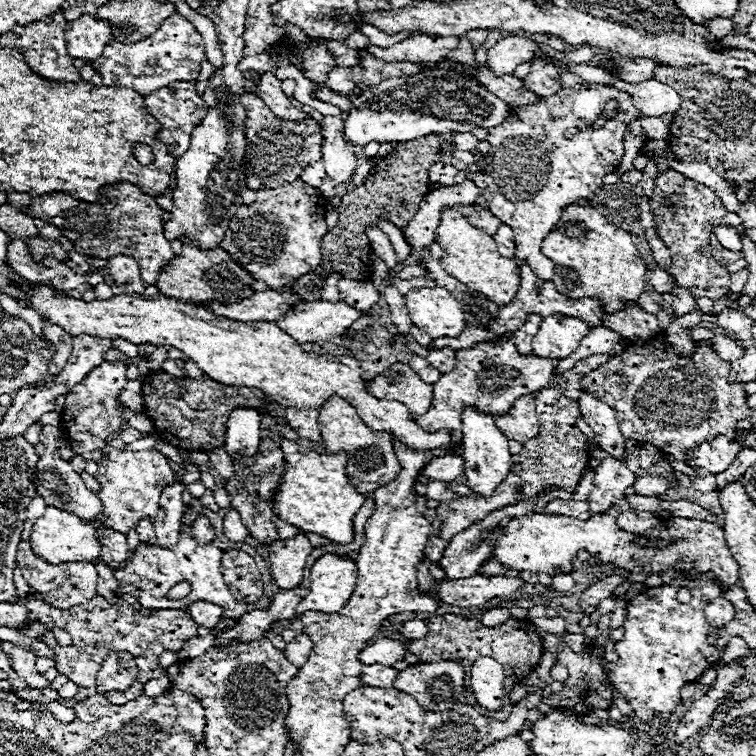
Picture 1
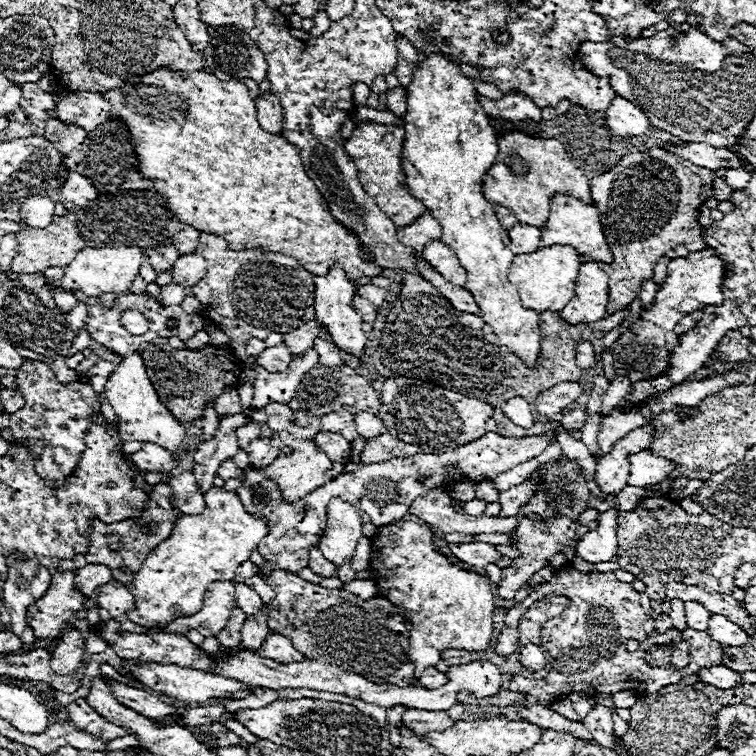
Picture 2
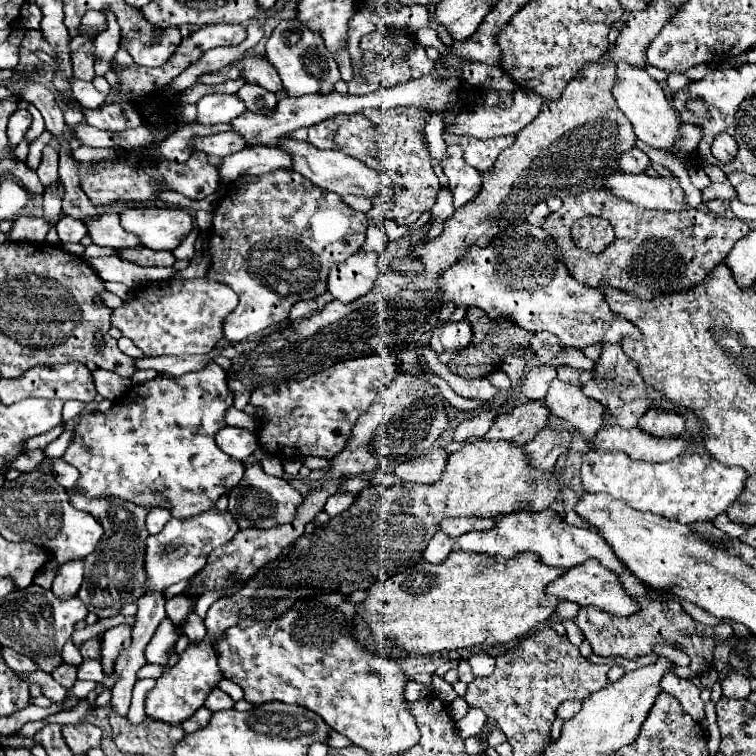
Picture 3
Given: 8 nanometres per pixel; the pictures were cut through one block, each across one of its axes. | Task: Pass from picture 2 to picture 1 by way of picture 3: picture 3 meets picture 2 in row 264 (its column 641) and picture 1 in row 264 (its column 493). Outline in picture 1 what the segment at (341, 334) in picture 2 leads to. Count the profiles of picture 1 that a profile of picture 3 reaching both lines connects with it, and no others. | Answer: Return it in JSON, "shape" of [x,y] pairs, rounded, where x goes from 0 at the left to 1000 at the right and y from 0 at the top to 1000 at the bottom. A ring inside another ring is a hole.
{"shape":[[[397,235],[389,241],[378,241],[368,249],[347,249],[339,257],[339,265],[331,272],[317,272],[304,288],[304,299],[299,304],[296,317],[291,320],[291,328],[296,328],[320,354],[325,354],[339,370],[352,373],[357,381],[368,381],[376,376],[386,376],[392,368],[413,360],[423,344],[423,317],[434,307],[434,299],[429,294],[426,275],[415,267],[415,262],[426,262],[423,254]]]}

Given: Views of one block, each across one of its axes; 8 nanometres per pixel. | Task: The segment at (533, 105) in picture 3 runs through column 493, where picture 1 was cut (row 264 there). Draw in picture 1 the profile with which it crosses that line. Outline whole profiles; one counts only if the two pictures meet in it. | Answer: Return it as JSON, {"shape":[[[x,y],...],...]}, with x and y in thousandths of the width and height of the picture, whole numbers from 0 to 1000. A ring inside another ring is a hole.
{"shape":[[[161,336],[146,341],[140,349],[140,360],[146,362],[146,368],[153,378],[167,378],[169,386],[180,386],[180,389],[190,386],[185,354],[183,354],[183,347],[177,341],[161,339]]]}

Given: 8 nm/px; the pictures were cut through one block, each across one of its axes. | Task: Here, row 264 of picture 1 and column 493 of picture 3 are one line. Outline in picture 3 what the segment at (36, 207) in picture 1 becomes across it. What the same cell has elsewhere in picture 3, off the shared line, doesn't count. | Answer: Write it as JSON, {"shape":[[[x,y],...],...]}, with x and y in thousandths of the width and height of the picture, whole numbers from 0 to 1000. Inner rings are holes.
{"shape":[[[587,175],[587,185],[590,185],[590,190],[611,193],[611,198],[616,198],[616,214],[622,220],[627,220],[630,225],[640,228],[653,220],[656,209],[664,198],[677,193],[681,181],[671,179],[665,183],[635,185],[619,183],[619,180],[598,180],[598,177]]]}

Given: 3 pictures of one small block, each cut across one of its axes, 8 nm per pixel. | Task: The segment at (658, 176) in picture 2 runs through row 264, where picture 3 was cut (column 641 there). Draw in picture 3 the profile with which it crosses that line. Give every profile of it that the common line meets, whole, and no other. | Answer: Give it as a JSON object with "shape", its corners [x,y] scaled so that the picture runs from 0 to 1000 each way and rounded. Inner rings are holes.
{"shape":[[[854,791],[841,794],[847,807],[836,815],[817,817],[799,812],[796,807],[788,807],[783,802],[767,804],[767,810],[759,817],[759,825],[770,833],[772,847],[783,854],[783,862],[791,868],[825,868],[825,870],[841,870],[849,865],[862,862],[865,852],[889,852],[897,849],[913,868],[915,878],[913,886],[926,892],[942,884],[944,873],[944,857],[950,849],[963,847],[968,841],[966,825],[950,825],[950,828],[931,828],[921,823],[915,815],[905,810],[897,794],[884,794],[884,796],[860,796]]]}

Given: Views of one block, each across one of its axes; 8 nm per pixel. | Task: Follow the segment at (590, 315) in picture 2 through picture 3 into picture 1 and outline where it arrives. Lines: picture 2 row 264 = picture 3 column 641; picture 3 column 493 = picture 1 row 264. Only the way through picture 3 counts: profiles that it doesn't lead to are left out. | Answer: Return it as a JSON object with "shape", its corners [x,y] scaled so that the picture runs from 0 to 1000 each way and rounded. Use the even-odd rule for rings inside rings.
{"shape":[[[770,108],[762,116],[743,116],[733,127],[714,127],[709,138],[696,138],[675,146],[675,153],[664,167],[653,167],[646,175],[646,190],[651,193],[651,206],[643,209],[643,251],[640,262],[646,278],[659,283],[667,296],[680,304],[683,320],[683,347],[693,344],[712,368],[730,370],[733,347],[722,341],[714,331],[717,317],[743,286],[743,278],[754,270],[762,270],[767,262],[780,262],[780,254],[788,254],[796,246],[796,235],[807,228],[815,228],[825,206],[825,177],[833,161],[847,159],[852,151],[844,148],[836,138],[833,124],[812,124],[812,116],[804,111],[778,111]],[[810,140],[817,146],[815,156],[799,156],[799,143]]]}

